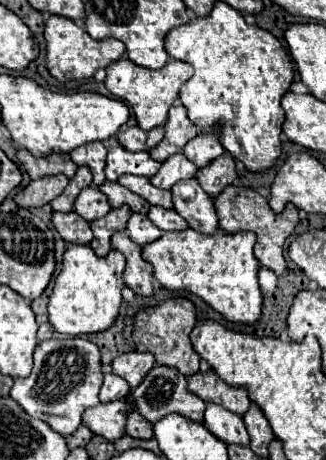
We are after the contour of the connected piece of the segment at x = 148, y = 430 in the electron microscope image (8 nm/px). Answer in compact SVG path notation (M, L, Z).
M128 395L128 401L132 405L132 411L128 413L128 425L126 425L126 433L130 437L138 437L138 439L150 439L152 433L152 423L148 423L148 419L144 419L138 409L136 409L136 401L132 399L132 395Z

